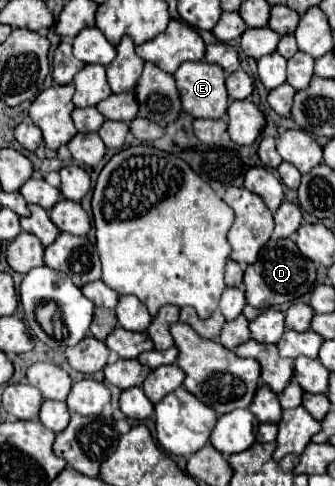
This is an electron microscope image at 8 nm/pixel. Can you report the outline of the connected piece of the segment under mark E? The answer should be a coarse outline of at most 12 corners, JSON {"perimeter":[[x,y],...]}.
{"perimeter":[[184,62],[174,74],[182,110],[224,118],[224,72]]}

